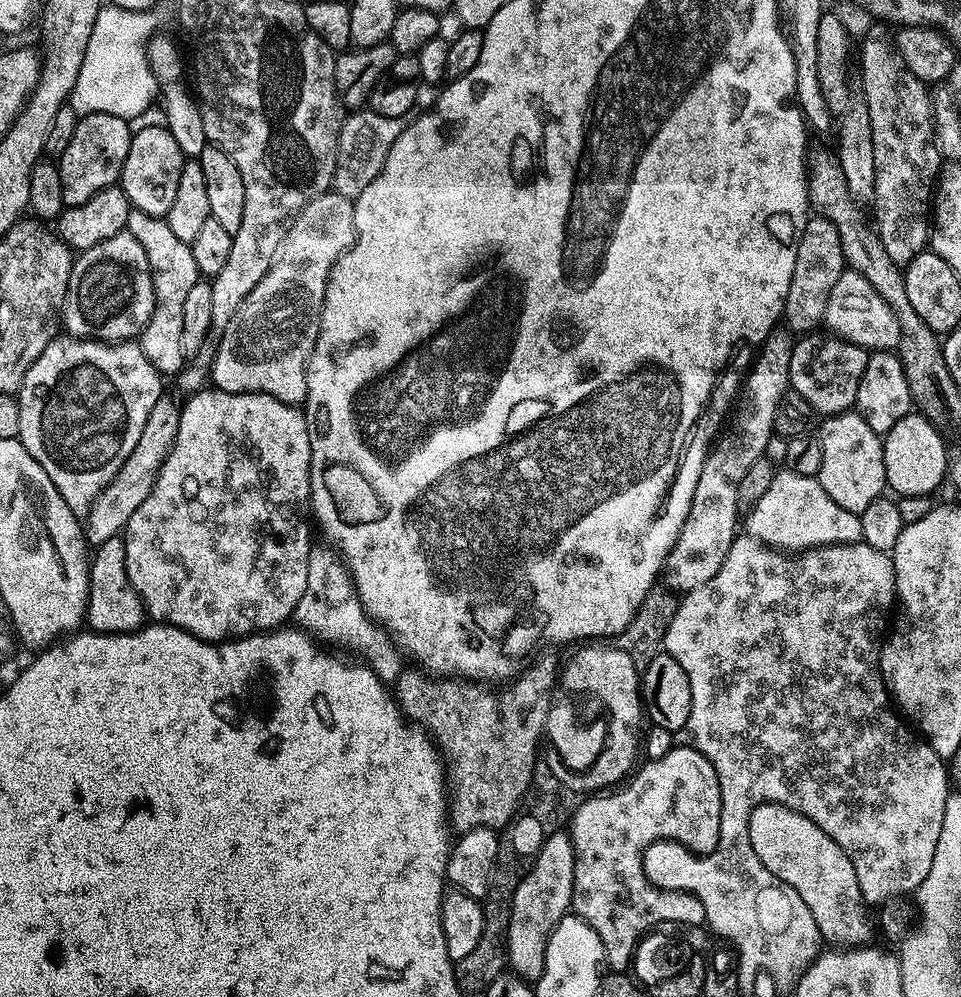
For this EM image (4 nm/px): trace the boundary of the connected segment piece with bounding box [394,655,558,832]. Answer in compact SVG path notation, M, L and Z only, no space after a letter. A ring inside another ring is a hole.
M539 656L520 675L499 686L463 678L437 678L416 666L405 667L396 679L394 695L400 711L411 723L423 728L432 737L444 757L448 818L453 829L460 832L468 832L471 828L501 830L507 827L521 808L521 800L531 784L538 761L536 752L541 743L536 741L536 736L544 722L548 689L558 683L558 664L556 666L555 658Z

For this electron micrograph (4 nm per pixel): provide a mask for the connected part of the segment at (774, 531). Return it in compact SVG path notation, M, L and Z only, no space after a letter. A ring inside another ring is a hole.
M780 470L770 482L770 490L747 509L747 535L777 550L799 554L809 548L825 548L827 544L855 544L862 537L859 515L842 510L815 476L803 476L791 470Z

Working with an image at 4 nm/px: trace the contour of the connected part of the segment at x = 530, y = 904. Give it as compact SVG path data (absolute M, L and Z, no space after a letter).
M559 830L546 838L538 850L532 869L522 878L521 885L514 894L512 913L506 935L507 963L511 971L522 980L539 980L546 966L546 946L554 926L572 907L574 890L574 846L571 835Z

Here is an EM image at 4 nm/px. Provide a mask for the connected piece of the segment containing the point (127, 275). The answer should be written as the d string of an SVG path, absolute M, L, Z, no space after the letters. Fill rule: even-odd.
M127 230L83 249L72 261L68 298L62 309L67 335L105 342L132 342L154 314L154 282L142 242Z

